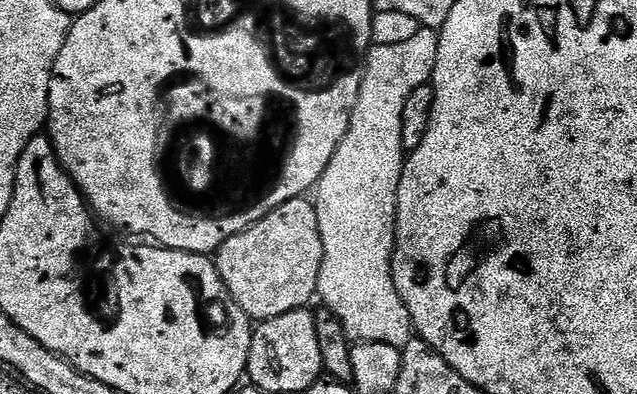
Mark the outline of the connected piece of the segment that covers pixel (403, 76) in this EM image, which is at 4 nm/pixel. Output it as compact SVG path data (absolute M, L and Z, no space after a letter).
M419 28L416 32L416 36L411 36L407 41L401 41L400 44L374 46L373 49L367 53L362 67L362 83L358 89L354 110L350 114L348 132L344 136L344 140L336 148L332 160L328 164L328 168L324 168L318 185L315 186L312 191L312 201L316 208L316 220L320 224L320 240L324 248L317 297L320 299L320 302L322 298L321 305L325 307L325 309L331 310L340 320L340 324L344 328L347 338L354 344L375 342L376 344L388 344L401 348L410 343L412 337L412 327L410 325L410 317L408 316L408 308L404 304L404 300L400 300L400 292L396 292L396 284L392 276L392 260L394 259L394 217L398 211L398 185L400 184L402 164L404 161L404 151L402 148L402 113L404 112L404 104L408 100L408 96L411 92L413 92L417 86L427 85L427 83L433 79L437 47L438 31Z

